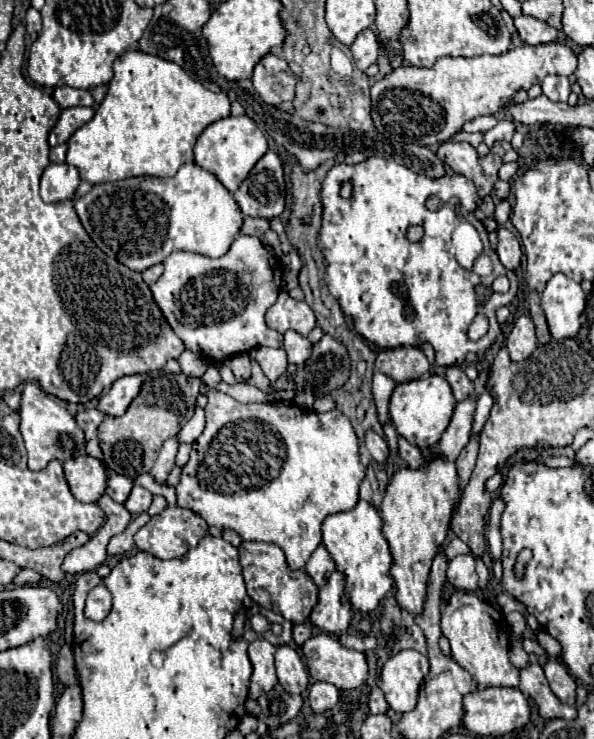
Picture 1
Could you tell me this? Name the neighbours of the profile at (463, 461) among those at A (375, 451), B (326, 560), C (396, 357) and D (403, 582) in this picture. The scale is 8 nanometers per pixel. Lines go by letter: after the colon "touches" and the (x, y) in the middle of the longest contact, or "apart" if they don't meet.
A: apart
B: apart
C: apart
D: touches (457, 475)

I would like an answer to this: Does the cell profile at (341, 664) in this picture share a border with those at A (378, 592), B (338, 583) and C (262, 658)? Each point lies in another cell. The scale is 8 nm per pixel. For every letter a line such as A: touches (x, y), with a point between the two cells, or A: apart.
A: apart
B: touches (330, 633)
C: apart

